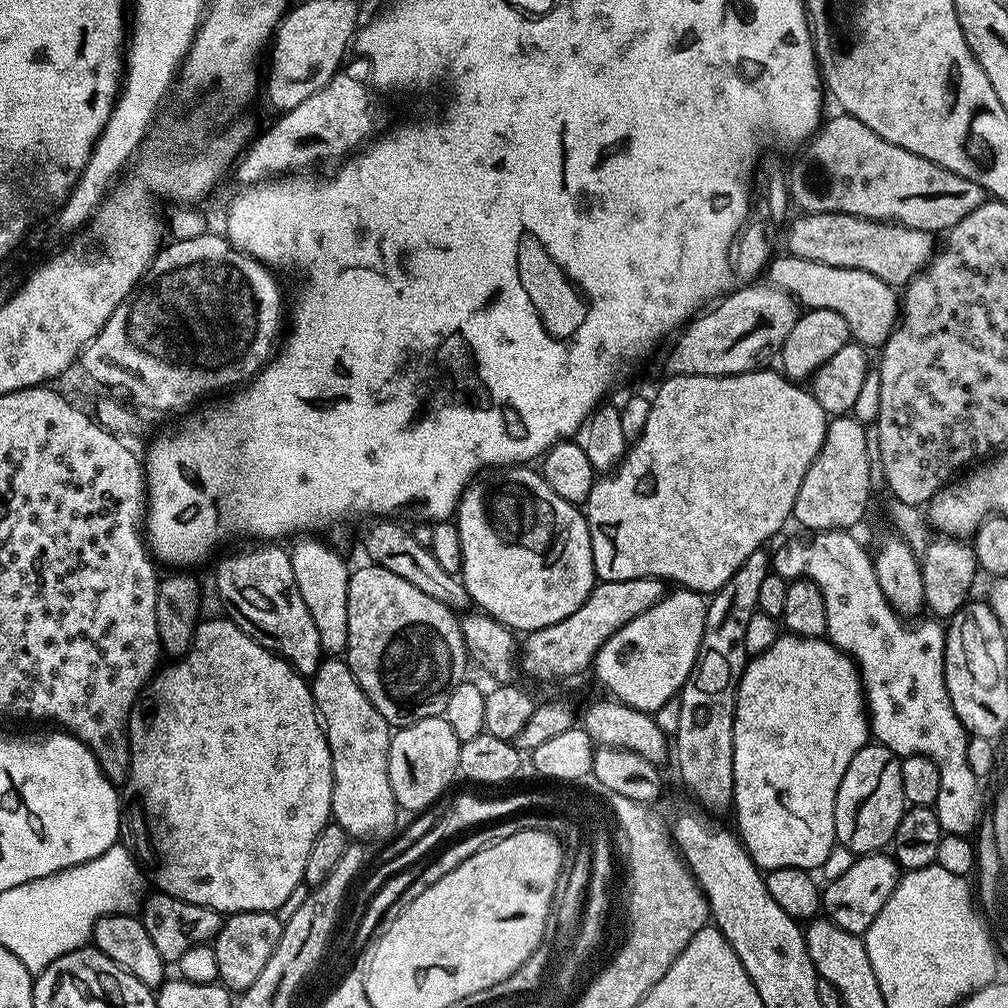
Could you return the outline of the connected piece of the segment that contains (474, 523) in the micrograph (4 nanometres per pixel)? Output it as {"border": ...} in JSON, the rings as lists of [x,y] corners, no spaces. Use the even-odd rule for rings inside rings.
{"border":[[[504,466],[483,478],[473,479],[464,495],[461,496],[460,505],[456,507],[454,522],[458,526],[458,538],[462,538],[462,566],[460,572],[468,591],[469,601],[479,611],[494,617],[499,624],[505,624],[517,633],[537,632],[539,628],[545,628],[554,622],[562,622],[562,618],[574,614],[574,610],[578,610],[578,606],[582,606],[582,602],[592,593],[593,587],[597,583],[598,577],[594,570],[587,515],[577,505],[566,502],[566,498],[554,494],[554,490],[550,490],[550,482],[546,482],[544,475],[537,471],[535,467]]]}

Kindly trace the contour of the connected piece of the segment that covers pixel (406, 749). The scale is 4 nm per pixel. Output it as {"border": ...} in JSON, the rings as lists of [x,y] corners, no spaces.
{"border":[[[443,715],[422,718],[422,722],[414,722],[405,728],[395,729],[388,741],[388,773],[390,786],[394,790],[394,798],[401,809],[408,812],[420,812],[428,808],[448,787],[452,779],[458,776],[458,754],[462,741],[450,730],[450,722],[444,720]]]}

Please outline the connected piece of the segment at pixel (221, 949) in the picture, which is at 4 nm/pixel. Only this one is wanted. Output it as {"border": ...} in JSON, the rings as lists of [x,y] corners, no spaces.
{"border":[[[234,912],[221,923],[220,933],[211,941],[214,958],[218,958],[219,983],[233,993],[240,994],[254,986],[254,978],[262,974],[278,938],[282,938],[283,923],[276,912]]]}

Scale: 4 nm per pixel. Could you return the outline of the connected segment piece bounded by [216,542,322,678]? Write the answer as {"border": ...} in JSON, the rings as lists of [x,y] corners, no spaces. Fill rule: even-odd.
{"border":[[[264,542],[259,546],[252,546],[256,548],[248,548],[245,552],[232,552],[229,556],[224,556],[220,560],[220,565],[216,568],[216,592],[220,595],[220,600],[224,603],[227,619],[233,620],[246,635],[254,638],[263,648],[269,648],[271,652],[276,653],[282,659],[287,660],[301,676],[310,678],[318,670],[322,653],[320,651],[320,643],[318,642],[318,626],[314,626],[314,618],[310,618],[310,610],[306,610],[306,602],[302,602],[302,594],[298,591],[298,582],[294,582],[294,570],[292,569],[292,557],[287,551],[284,552],[272,542]]]}

